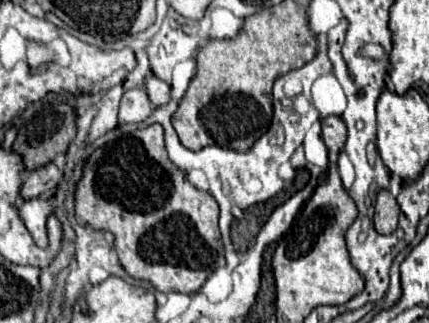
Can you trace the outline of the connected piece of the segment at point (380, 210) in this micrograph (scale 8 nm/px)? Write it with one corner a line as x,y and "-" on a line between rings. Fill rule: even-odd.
379,191
375,203
375,217
373,217
375,231
379,231
381,235
391,235
397,227
397,219
399,219
397,201
389,191

